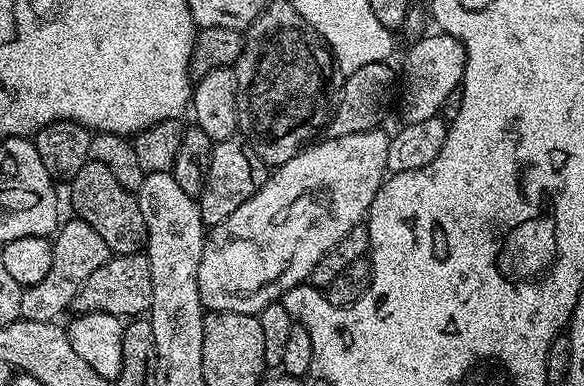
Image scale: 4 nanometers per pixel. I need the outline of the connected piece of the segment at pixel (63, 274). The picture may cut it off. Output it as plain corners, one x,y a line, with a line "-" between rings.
71,218
71,221
64,223
53,236
53,267
49,274
41,278
41,282
28,284
21,294
20,317
33,322
55,322
60,319
63,311
71,308
71,299
77,294
77,290
97,270
97,266
105,266
113,253
109,246
105,246
105,238
93,230
85,221
78,218

